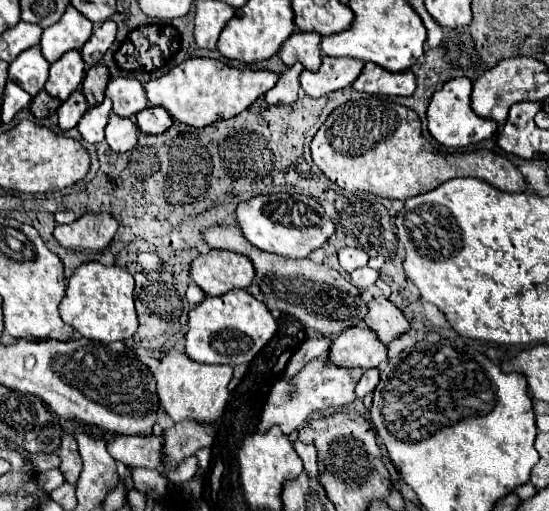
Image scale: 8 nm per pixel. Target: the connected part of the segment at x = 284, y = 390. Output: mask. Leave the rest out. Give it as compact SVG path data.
M318 358L312 360L296 378L292 380L278 380L268 396L268 402L262 410L262 418L260 418L260 426L258 430L264 432L270 426L278 424L282 428L282 432L286 436L290 436L290 432L294 432L296 428L300 428L302 424L306 424L308 416L312 412L320 412L326 408L342 408L346 404L350 404L354 400L354 386L358 384L362 376L360 368L338 368L326 362L326 358Z

